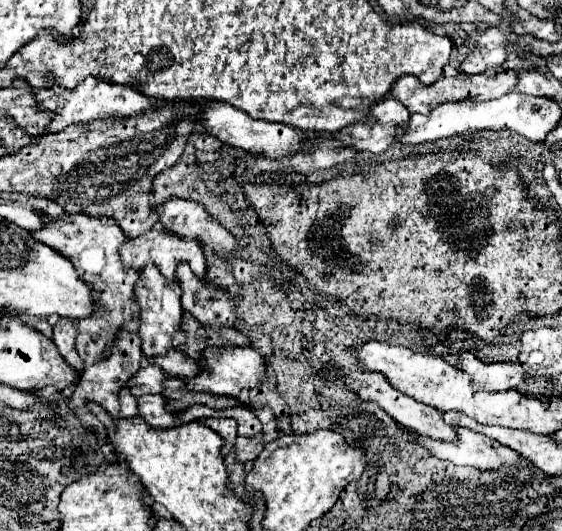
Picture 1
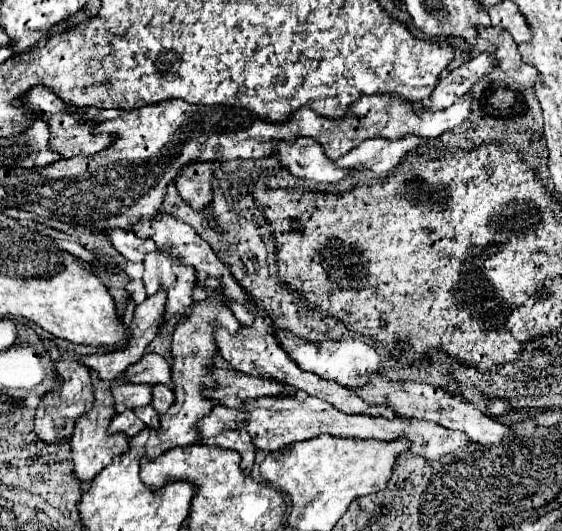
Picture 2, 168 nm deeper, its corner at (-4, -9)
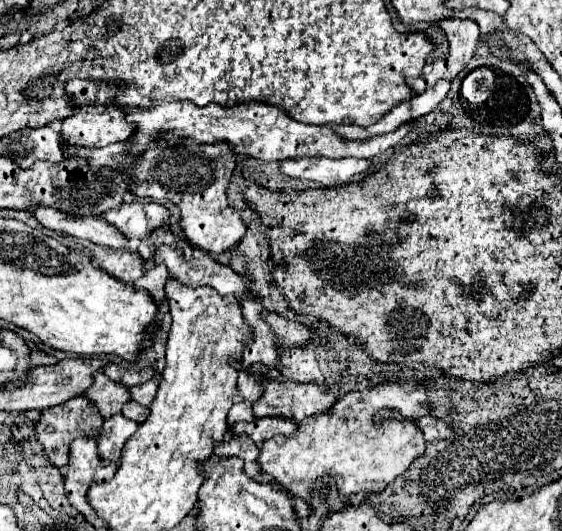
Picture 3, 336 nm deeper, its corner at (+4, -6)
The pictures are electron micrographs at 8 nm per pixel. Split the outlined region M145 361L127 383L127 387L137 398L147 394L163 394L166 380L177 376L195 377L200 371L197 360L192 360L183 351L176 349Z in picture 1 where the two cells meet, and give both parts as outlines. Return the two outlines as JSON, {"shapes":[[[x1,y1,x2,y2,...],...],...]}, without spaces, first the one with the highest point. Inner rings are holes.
{"shapes":[[[170,349,169,353,163,356,145,359,146,363,157,365,163,372,173,377,195,377,200,371,197,360,192,360,183,354,183,351]],[[145,362,128,381,127,387,137,398,147,394,163,394,165,381,172,378,157,365]]]}

